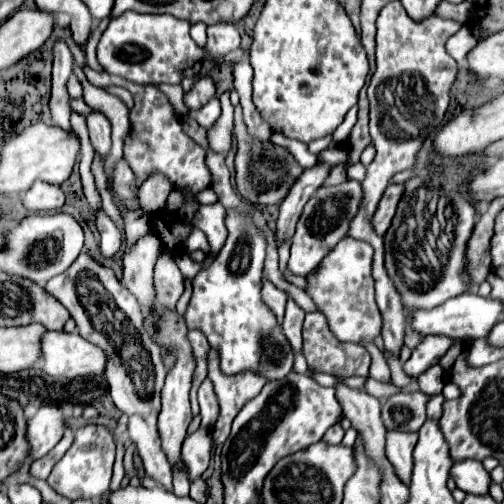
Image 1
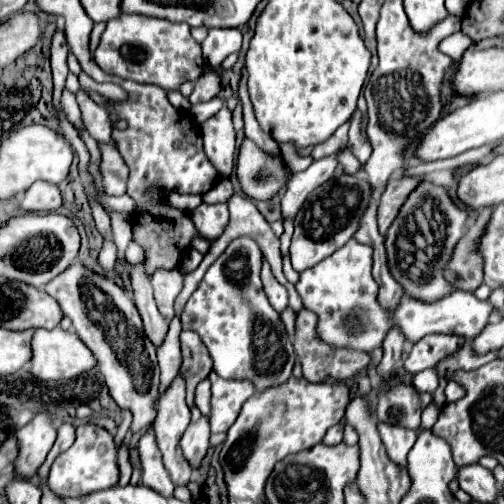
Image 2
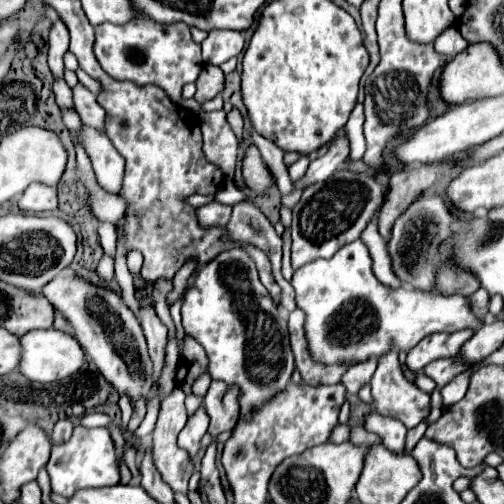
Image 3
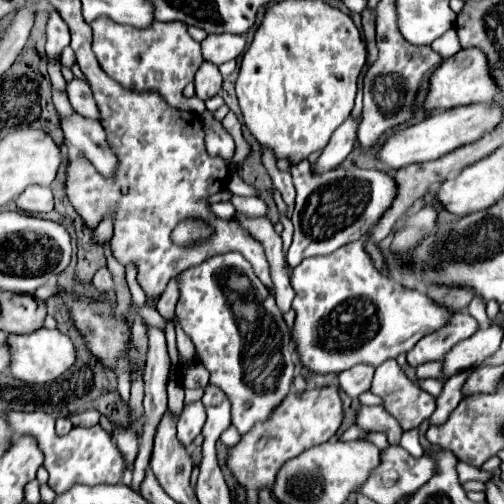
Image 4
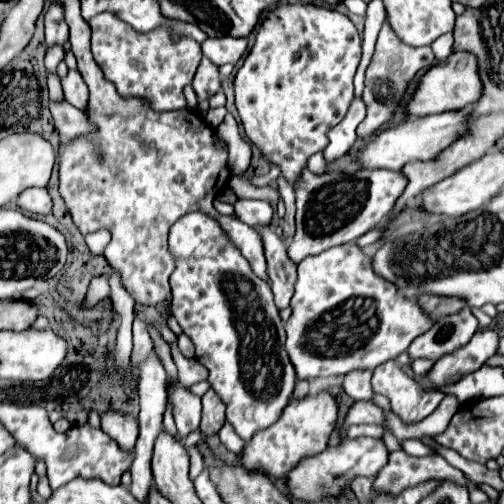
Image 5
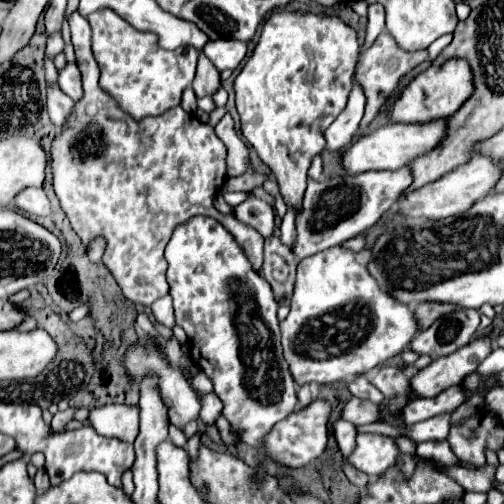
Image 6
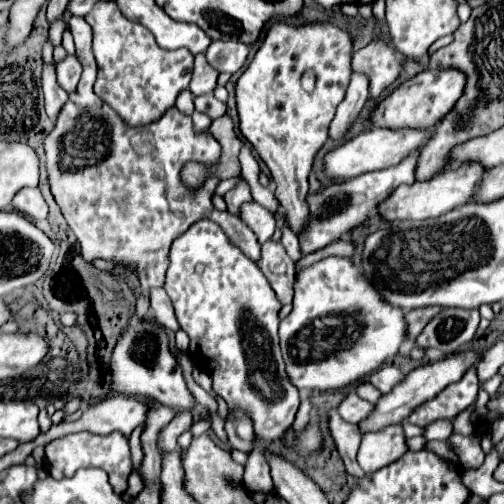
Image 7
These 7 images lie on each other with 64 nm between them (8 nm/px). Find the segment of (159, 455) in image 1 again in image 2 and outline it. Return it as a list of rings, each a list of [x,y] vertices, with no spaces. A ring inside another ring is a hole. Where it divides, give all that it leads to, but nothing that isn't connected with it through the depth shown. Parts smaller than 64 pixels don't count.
[[[76,260],[68,270],[58,274],[46,284],[46,292],[58,300],[64,316],[74,324],[76,334],[98,360],[98,370],[102,372],[110,396],[122,410],[132,412],[132,432],[142,432],[138,440],[138,452],[142,462],[142,482],[150,488],[156,488],[162,496],[172,496],[174,484],[162,462],[160,450],[156,446],[156,436],[152,432],[152,422],[156,418],[156,400],[160,388],[160,366],[156,358],[156,346],[144,332],[140,312],[136,310],[134,300],[108,276],[96,274]]]

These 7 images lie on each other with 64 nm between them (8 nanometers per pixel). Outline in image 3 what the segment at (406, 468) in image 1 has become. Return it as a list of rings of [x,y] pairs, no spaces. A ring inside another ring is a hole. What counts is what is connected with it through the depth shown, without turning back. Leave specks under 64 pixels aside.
[[[372,412],[366,422],[364,428],[368,432],[374,432],[382,438],[382,444],[394,452],[394,454],[404,454],[406,452],[406,434],[408,428],[404,428],[404,424],[400,424],[400,420],[392,420],[386,416],[380,416],[376,412]]]

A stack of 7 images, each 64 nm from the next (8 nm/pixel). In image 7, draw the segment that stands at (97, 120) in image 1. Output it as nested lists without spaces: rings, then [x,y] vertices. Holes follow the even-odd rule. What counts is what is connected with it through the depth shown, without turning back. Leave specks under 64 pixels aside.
[[[66,56],[60,64],[56,64],[56,76],[58,76],[58,84],[66,90],[66,92],[76,92],[76,86],[80,82],[80,62],[76,60],[76,56]]]

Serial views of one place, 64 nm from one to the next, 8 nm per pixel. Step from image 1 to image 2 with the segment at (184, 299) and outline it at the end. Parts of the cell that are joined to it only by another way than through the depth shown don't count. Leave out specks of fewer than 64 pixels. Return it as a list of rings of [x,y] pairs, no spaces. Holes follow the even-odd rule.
[[[173,317],[169,323],[169,330],[165,340],[157,350],[158,365],[161,371],[159,396],[162,396],[180,370],[182,354],[179,336],[181,331],[180,317]]]

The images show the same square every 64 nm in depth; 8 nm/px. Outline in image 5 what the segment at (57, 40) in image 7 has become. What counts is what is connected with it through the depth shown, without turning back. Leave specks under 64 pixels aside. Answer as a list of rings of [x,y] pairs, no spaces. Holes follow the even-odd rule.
[[[56,45],[48,47],[46,52],[46,70],[50,74],[56,74],[56,68],[58,64],[64,60],[65,52],[63,46]]]

